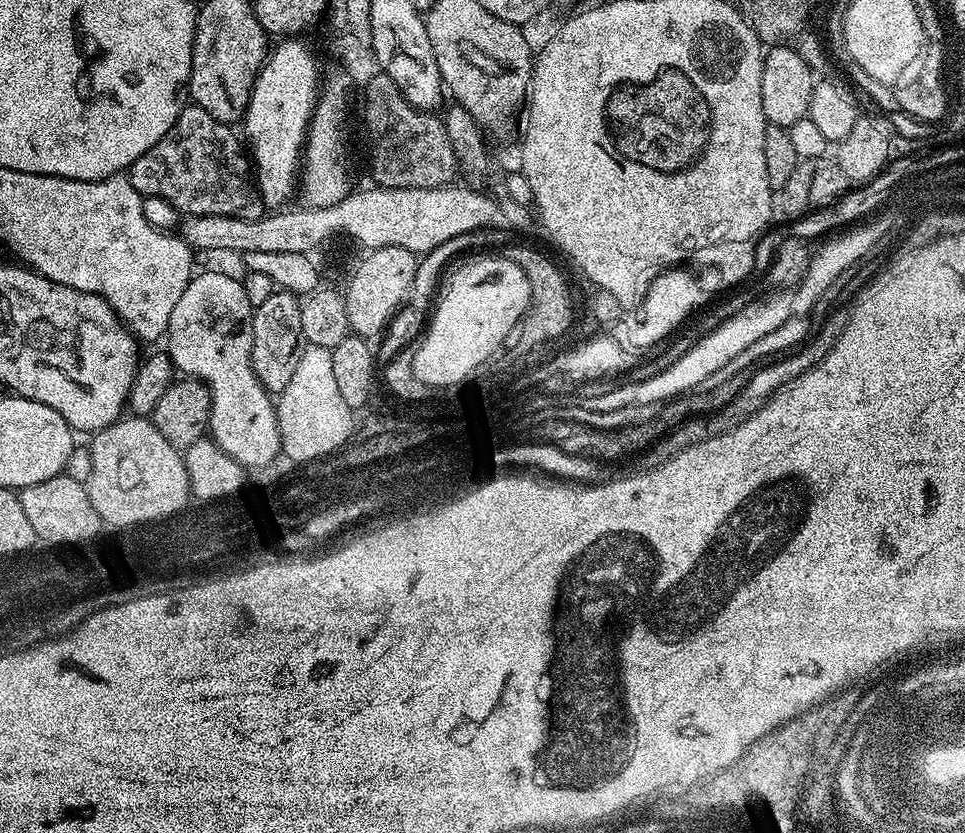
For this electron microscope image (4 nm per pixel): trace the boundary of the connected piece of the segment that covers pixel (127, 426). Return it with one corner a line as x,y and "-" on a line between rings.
129,415
100,429
91,437
88,448
90,454
90,478
86,485
90,502
98,510
105,525
113,524
113,529
128,527
144,517
162,516
165,512
180,511
190,504
188,475
181,449
176,448
157,430
151,419

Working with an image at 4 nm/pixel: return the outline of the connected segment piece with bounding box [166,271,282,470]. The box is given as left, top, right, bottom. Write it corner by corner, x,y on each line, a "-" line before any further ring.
197,271
192,281
182,290
182,298
170,314
166,333
166,351
177,373
194,380
203,380
208,386
212,399
212,412
208,415
208,428
211,439
230,454
245,469
264,468
277,455
281,455
280,427
276,417
273,397
264,389
262,382
252,369
252,313
254,309
246,290
239,279
227,276
224,272

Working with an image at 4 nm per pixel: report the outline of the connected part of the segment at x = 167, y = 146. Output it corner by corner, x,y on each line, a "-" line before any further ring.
195,106
181,107
174,126
170,126
170,130
166,130
166,134
162,134
162,138
158,138
158,142
154,142
154,146
150,146
150,150
146,150
146,154
142,154
142,158
138,158
127,169
128,181
141,196
165,200
170,207
184,212
185,217
241,216
244,220
257,220
259,216
265,215
266,207
260,199
258,185
249,157
242,147
241,137
239,140
232,131
228,124
214,118
212,114
206,114
206,110

